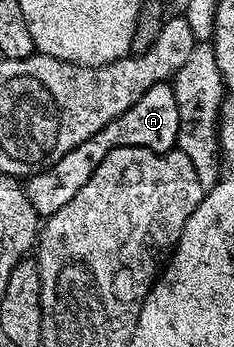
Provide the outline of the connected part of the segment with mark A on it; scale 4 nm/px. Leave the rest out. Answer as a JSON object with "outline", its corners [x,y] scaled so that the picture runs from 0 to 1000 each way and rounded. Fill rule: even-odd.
{"outline":[[[684,242],[637,254],[637,265],[620,265],[620,277],[585,288],[585,300],[568,300],[568,311],[517,323],[517,334],[449,357],[432,380],[380,392],[380,403],[329,415],[329,427],[278,438],[278,450],[261,450],[244,473],[128,504],[107,524],[124,588],[141,588],[141,599],[175,622],[209,622],[244,611],[244,599],[278,599],[278,588],[295,588],[295,576],[312,576],[312,565],[329,565],[329,553],[363,542],[363,519],[380,519],[380,507],[415,496],[415,473],[432,473],[432,461],[449,461],[466,438],[538,421],[615,421],[675,444],[709,444],[714,435],[752,429],[761,406],[765,326],[744,245]]]}

